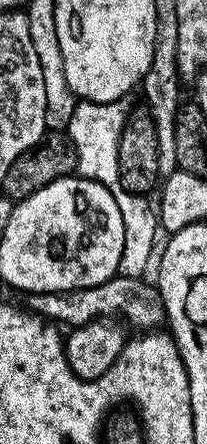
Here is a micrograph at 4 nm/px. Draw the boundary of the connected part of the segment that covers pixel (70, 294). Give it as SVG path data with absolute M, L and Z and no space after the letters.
M115 275L105 284L93 285L85 289L62 290L59 293L28 294L25 301L32 313L44 319L74 328L85 323L123 316L136 330L153 330L166 319L166 305L156 285L145 284L145 280L135 277Z

